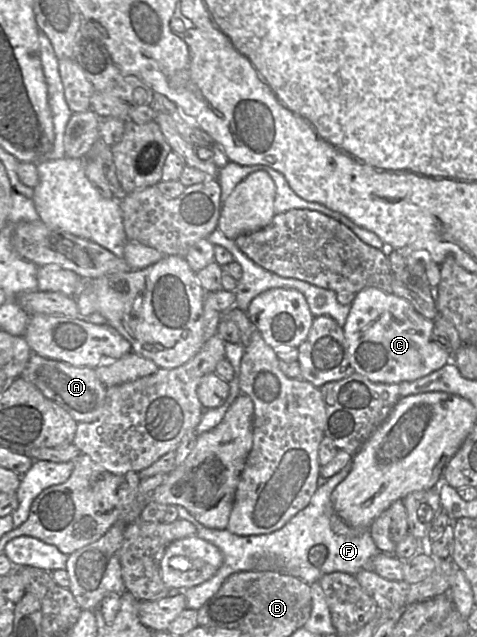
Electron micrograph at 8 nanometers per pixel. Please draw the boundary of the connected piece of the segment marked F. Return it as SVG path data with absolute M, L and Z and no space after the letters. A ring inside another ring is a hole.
M353 456L344 468L317 488L304 509L293 516L282 528L269 534L240 536L227 529L211 529L199 523L183 506L177 505L179 519L192 523L196 527L196 535L215 545L223 555L223 564L214 576L200 585L184 590L187 609L198 610L217 593L230 575L242 571L254 571L258 560L274 561L274 567L278 567L276 572L298 577L309 585L319 582L324 575L333 572L355 575L363 569L372 571L371 561L380 551L371 537L370 529L351 528L335 514L331 501L332 492L348 476L352 467ZM317 544L323 544L328 551L321 565L314 565L309 561L309 551Z

